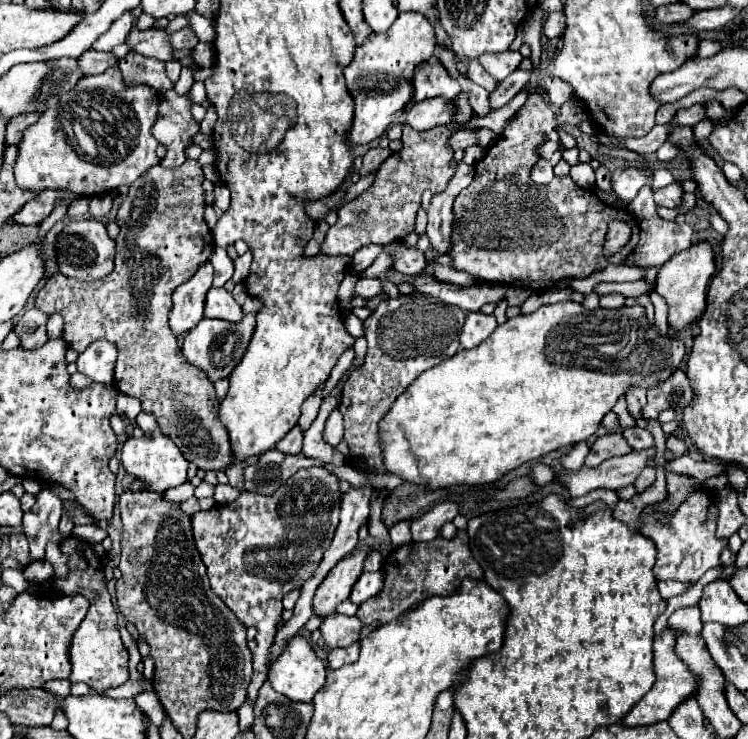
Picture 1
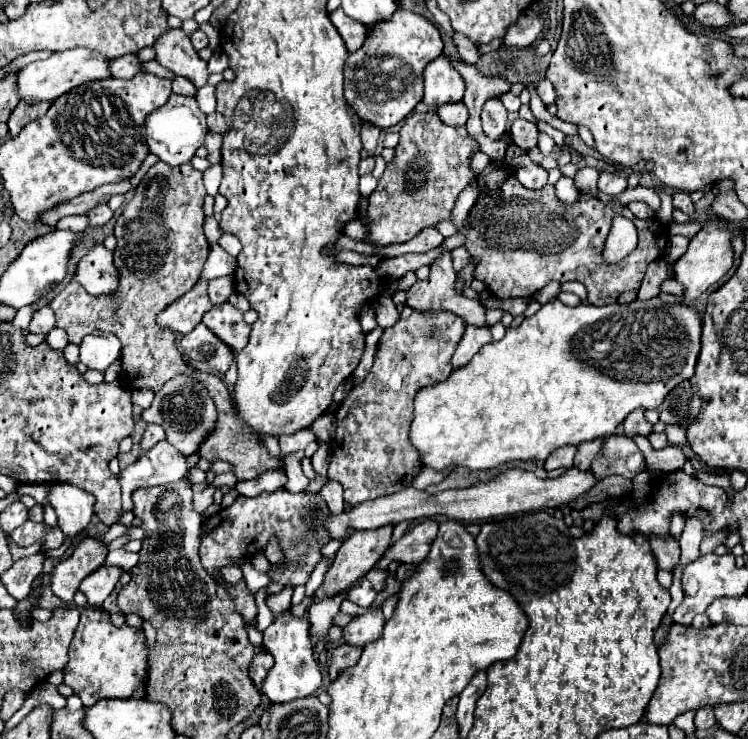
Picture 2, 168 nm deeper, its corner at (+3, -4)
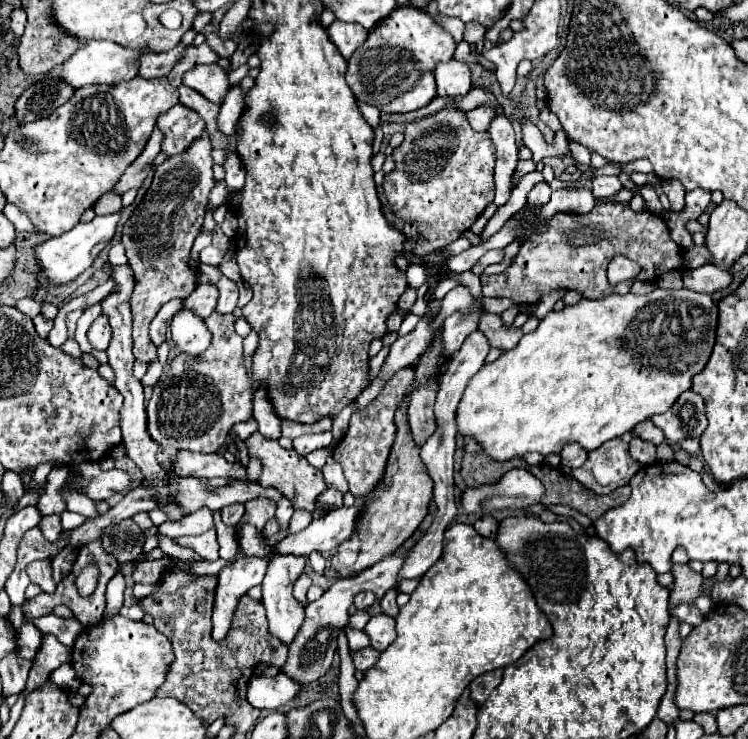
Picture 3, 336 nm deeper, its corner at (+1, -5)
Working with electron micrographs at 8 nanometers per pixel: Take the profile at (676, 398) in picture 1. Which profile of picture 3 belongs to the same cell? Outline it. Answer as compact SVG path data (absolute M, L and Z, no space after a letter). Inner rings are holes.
M684 391L666 413L652 415L650 421L664 431L670 445L676 445L686 437L698 439L708 425L704 415L704 401L694 391Z

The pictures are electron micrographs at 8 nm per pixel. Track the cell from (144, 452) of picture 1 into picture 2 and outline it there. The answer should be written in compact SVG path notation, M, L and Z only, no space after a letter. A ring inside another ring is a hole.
M148 424L146 432L144 432L144 436L142 436L142 442L140 442L142 452L148 452L148 450L150 450L158 440L162 440L162 438L164 438L162 426L158 426L158 424Z

